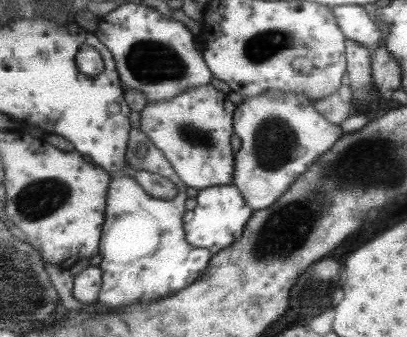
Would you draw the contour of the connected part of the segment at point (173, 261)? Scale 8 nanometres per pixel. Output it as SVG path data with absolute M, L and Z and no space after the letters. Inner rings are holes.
M134 128L130 133L129 145L126 147L126 165L129 169L144 170L151 174L158 174L178 187L178 194L171 200L156 199L149 192L145 191L134 175L125 173L113 173L109 184L108 199L110 199L110 215L106 215L106 235L101 235L100 255L102 263L100 269L104 272L104 283L100 298L96 303L103 307L123 307L133 305L134 303L152 303L158 299L168 298L178 291L189 287L202 277L214 257L211 251L199 249L192 246L186 239L184 219L186 214L186 195L187 185L180 179L180 176L174 171L174 167L161 148L156 147L154 142L141 129Z

